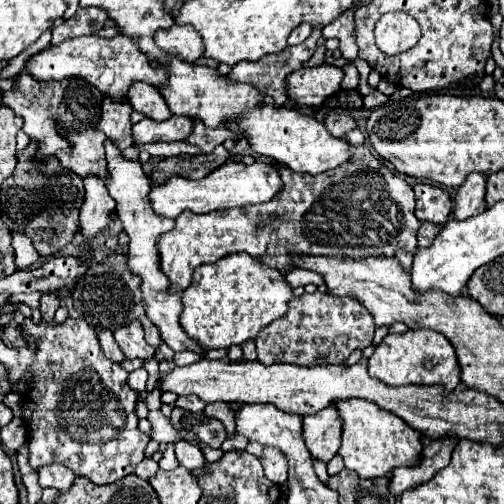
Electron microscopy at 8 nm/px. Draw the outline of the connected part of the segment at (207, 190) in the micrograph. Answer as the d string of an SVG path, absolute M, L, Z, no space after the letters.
M226 162L224 166L212 170L202 180L188 180L180 176L168 178L160 186L152 186L148 198L158 216L164 218L176 218L180 212L190 210L194 214L206 214L212 210L222 208L234 208L234 206L246 206L246 204L262 204L272 200L272 196L282 188L282 180L278 170L272 164L254 162L252 166L246 166L242 162Z

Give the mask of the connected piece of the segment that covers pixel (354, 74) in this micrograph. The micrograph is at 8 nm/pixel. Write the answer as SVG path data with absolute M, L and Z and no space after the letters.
M346 64L342 70L344 70L342 88L344 88L344 90L356 90L358 84L360 84L360 74L358 74L358 70L354 68L354 64Z

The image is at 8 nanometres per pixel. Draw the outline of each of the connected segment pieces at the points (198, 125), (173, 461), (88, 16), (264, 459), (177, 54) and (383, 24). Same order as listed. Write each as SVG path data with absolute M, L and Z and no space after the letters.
M192 118L192 124L194 124L192 126L192 134L186 138L186 142L192 144L192 146L198 146L204 154L212 152L214 146L222 144L228 138L232 138L232 140L240 138L240 134L236 134L234 130L230 130L226 124L220 124L216 128L206 128L204 122L194 120L194 118Z
M170 443L167 445L168 447L163 452L162 459L159 461L159 467L163 470L169 471L177 468L179 466L179 462L177 461L174 444Z
M78 8L78 12L66 20L62 26L56 26L52 30L52 44L60 44L66 38L72 36L84 36L84 34L98 34L108 20L108 12L100 8Z
M248 442L246 452L254 454L254 456L262 462L262 466L264 466L264 474L268 476L268 480L272 480L274 484L286 484L288 464L286 464L282 452L278 452L276 448L260 446L260 444L256 444L256 442Z
M172 24L172 28L156 32L154 40L164 52L168 52L174 58L182 58L186 62L198 60L204 52L200 34L194 28L188 28L188 24L186 26Z
M402 12L382 16L374 28L376 44L386 54L400 54L412 48L420 38L418 22Z

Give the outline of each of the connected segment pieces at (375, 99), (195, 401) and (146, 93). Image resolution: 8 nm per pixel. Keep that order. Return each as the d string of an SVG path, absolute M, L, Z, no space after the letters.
M374 90L372 94L364 96L364 108L368 108L368 110L370 110L370 108L378 108L378 106L384 106L388 100L390 100L388 96L384 96L382 92Z
M178 396L176 406L178 406L178 408L184 408L184 410L188 410L188 412L202 412L206 404L204 404L198 396L182 396L182 398Z
M136 82L130 86L128 102L132 104L132 108L136 112L140 112L152 120L168 120L172 116L166 100L158 94L158 90L144 82Z

